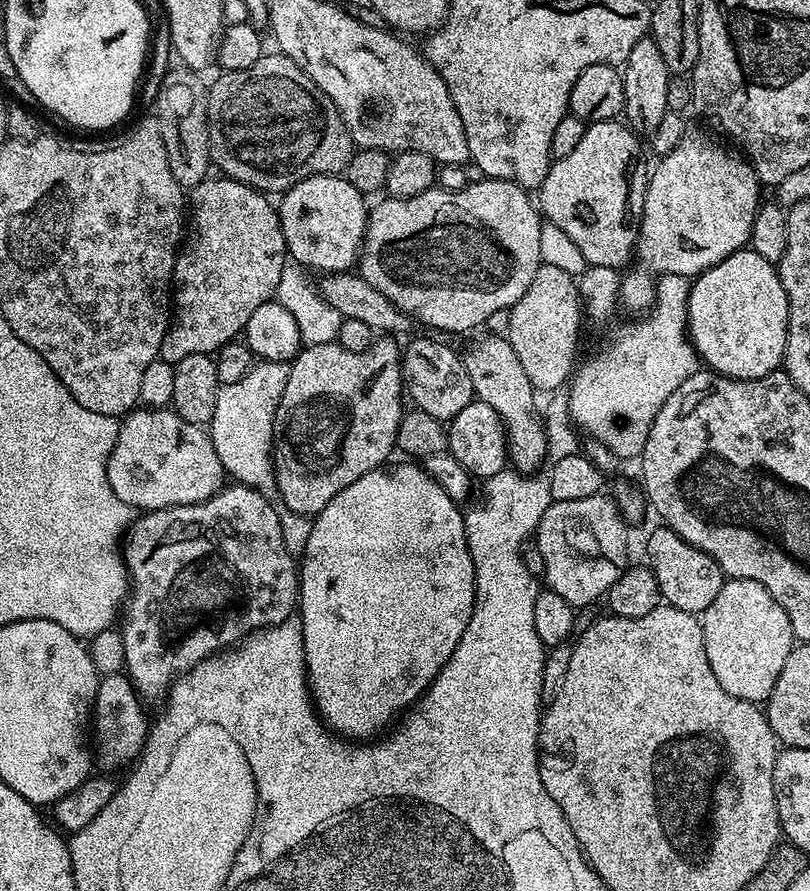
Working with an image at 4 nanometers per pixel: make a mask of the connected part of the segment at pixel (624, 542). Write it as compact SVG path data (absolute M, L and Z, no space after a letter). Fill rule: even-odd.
M597 494L578 501L552 501L542 514L534 533L536 552L544 563L547 587L554 594L562 594L573 608L584 610L587 604L607 597L610 586L629 567L628 529L615 499Z

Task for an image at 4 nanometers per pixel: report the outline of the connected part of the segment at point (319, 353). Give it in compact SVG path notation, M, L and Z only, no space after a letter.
M377 339L364 352L346 350L339 342L330 344L313 342L309 348L308 345L301 347L295 360L291 361L288 377L286 378L286 390L282 390L282 398L278 402L278 410L274 418L272 465L274 466L274 474L276 475L278 496L281 496L288 503L287 507L291 511L297 512L298 515L315 518L324 509L326 502L330 502L330 498L334 498L334 494L342 494L342 490L346 490L346 486L350 486L350 482L358 482L358 478L362 478L362 474L370 474L376 468L389 463L388 455L394 452L396 448L396 431L400 425L400 419L403 418L406 411L404 373L402 371L402 348L399 343L396 345L392 340L395 339Z

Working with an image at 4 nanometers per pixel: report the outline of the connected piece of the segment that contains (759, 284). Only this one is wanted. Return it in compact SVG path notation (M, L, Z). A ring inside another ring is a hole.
M745 246L741 248L740 251L730 254L725 260L718 262L712 268L708 268L691 281L688 289L688 338L696 348L696 354L700 357L701 361L703 361L711 371L718 373L719 376L729 376L735 380L753 380L754 378L762 378L766 374L777 371L784 362L787 333L788 299L786 298L786 290L780 281L777 265L766 262L766 258L762 258L762 254L753 252L751 247Z

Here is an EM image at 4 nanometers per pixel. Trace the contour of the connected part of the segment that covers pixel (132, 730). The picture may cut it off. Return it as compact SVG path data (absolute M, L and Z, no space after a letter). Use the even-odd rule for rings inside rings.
M117 674L101 679L100 685L96 687L96 699L92 706L94 728L96 724L94 756L101 769L127 769L143 752L150 731L150 719L148 720L143 707L145 708L145 705L127 675Z

